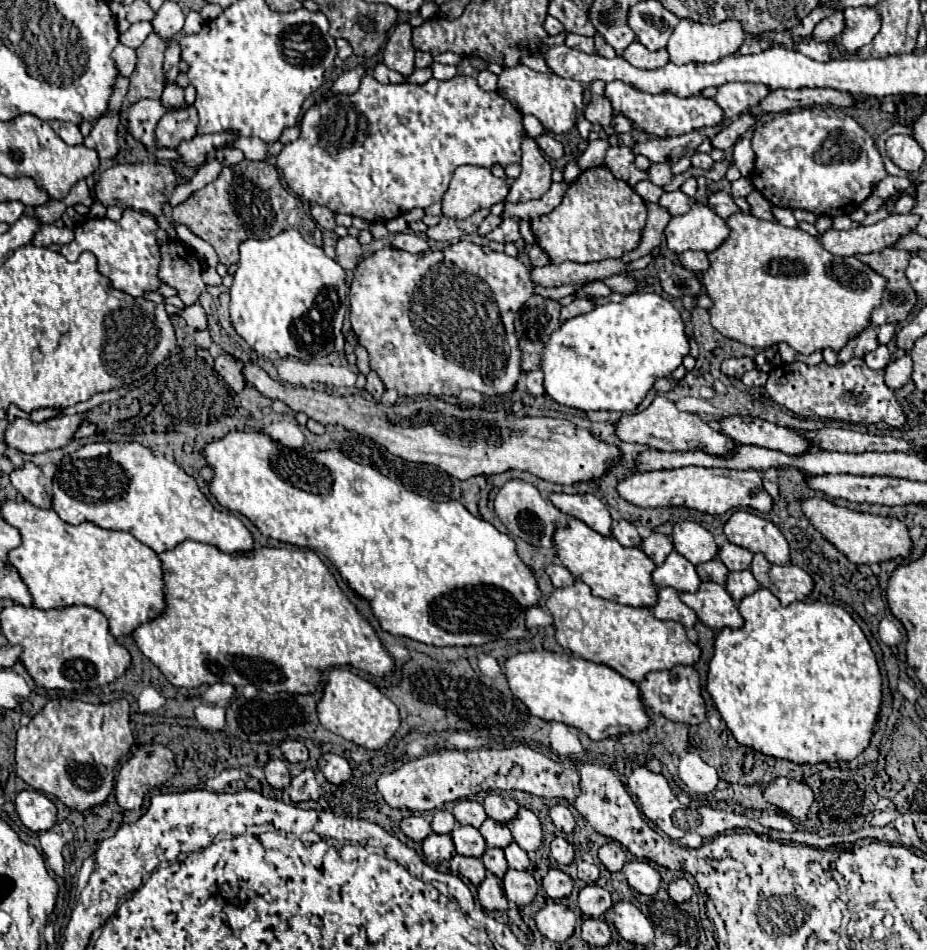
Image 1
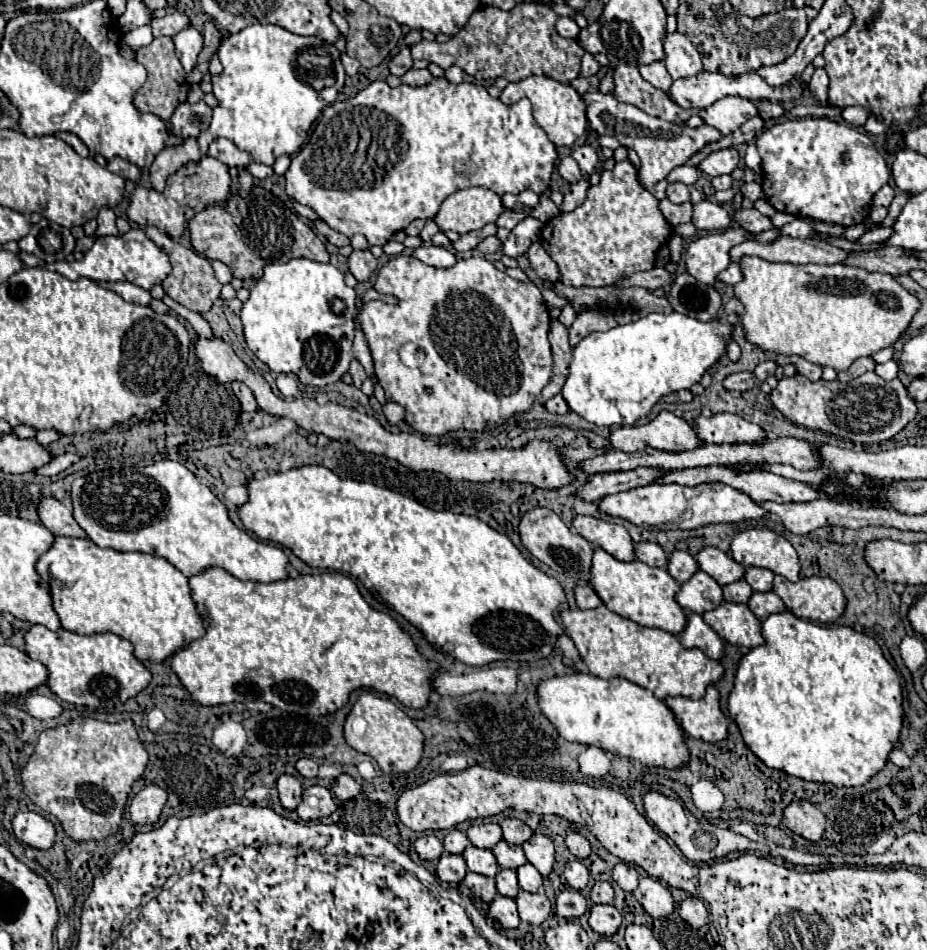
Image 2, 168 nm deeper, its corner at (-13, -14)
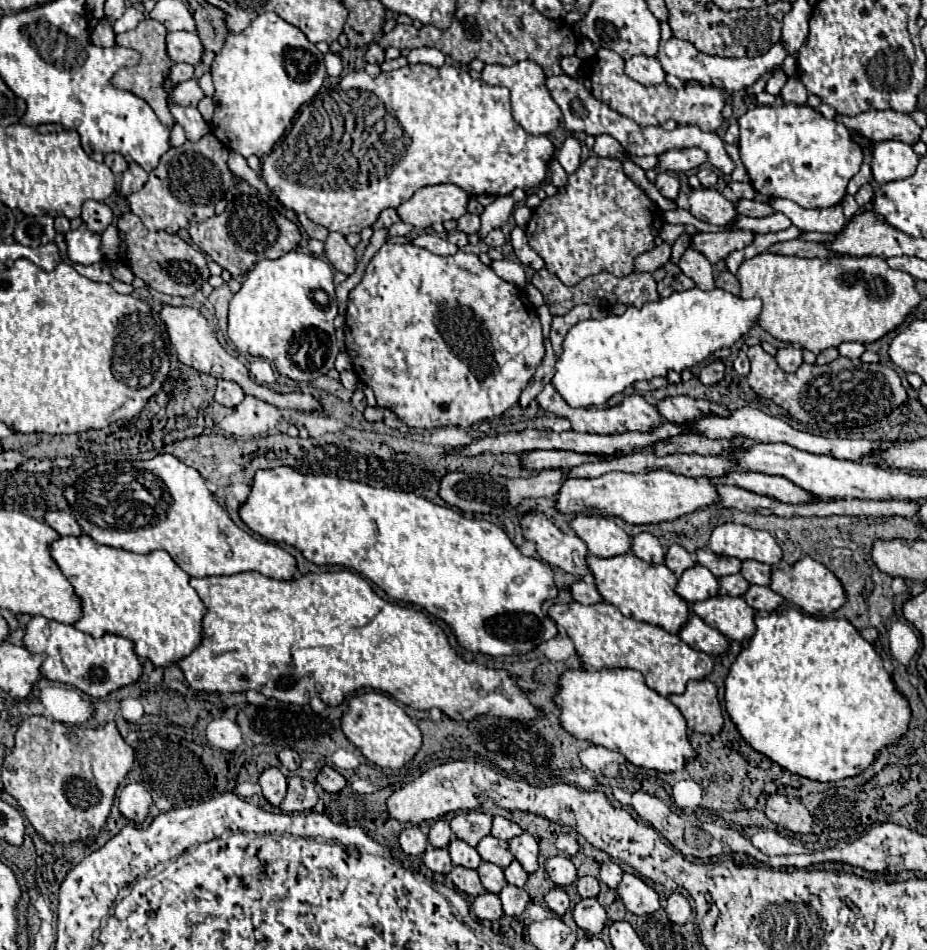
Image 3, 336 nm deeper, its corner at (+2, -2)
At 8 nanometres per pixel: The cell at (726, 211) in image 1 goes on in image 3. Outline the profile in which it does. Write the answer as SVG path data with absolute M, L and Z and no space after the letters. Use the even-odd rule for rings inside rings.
M737 200L735 210L741 216L751 216L751 218L763 218L775 212L767 202L757 202L757 200Z

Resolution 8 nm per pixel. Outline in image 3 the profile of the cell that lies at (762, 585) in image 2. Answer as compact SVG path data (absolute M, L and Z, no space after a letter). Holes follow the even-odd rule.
M745 560L741 564L741 576L749 584L767 586L769 584L769 572L771 572L771 566L769 564L763 564L763 562L757 562L757 560Z

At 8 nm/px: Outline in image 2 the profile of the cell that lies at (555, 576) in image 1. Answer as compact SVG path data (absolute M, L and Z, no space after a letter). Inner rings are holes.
M576 586L574 594L576 594L578 608L598 608L602 604L600 596L594 592L592 586Z

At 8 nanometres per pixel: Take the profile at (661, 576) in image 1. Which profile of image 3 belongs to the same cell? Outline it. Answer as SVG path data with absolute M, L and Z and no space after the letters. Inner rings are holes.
M695 564L681 574L675 592L687 602L707 600L717 594L717 578L705 566Z

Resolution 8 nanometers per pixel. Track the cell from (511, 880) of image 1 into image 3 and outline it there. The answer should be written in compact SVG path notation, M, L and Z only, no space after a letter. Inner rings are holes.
M507 884L507 886L501 890L499 898L501 898L501 904L503 904L503 912L505 912L507 916L521 916L523 910L525 910L525 906L529 904L529 894L527 894L527 890L525 890L525 888L511 886L511 884Z

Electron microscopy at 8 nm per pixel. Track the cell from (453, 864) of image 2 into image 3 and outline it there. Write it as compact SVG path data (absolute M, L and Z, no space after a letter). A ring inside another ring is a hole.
M431 844L427 846L425 854L421 856L423 864L433 870L433 872L439 872L439 874L449 874L453 870L453 862L449 858L449 852L447 848L433 848Z

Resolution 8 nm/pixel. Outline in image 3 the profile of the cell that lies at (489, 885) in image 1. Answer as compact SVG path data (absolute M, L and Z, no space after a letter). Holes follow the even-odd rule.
M483 892L479 896L475 896L473 900L473 912L479 920L497 920L503 916L503 908L501 908L501 900L497 894L491 892Z

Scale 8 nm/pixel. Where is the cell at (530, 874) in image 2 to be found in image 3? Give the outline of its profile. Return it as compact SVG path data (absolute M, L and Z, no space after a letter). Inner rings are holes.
M513 860L507 868L505 868L505 878L507 878L507 882L509 884L515 884L515 886L523 886L525 884L525 880L527 880L527 872L523 870L523 866L517 862L517 860Z

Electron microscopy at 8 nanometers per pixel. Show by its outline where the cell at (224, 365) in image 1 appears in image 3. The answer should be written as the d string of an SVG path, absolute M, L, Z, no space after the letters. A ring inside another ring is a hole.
M219 380L217 392L215 392L215 402L233 408L233 406L241 404L243 398L245 398L245 394L243 394L243 390L241 390L239 384L235 384L231 380Z

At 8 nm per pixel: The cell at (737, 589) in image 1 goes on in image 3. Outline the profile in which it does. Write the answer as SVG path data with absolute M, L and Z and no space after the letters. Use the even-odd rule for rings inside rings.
M749 586L749 590L743 594L743 600L755 608L757 612L773 612L783 604L783 598L775 594L769 586Z

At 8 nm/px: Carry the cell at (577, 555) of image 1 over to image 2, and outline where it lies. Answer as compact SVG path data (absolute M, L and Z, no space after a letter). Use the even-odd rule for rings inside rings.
M602 548L594 550L594 566L590 570L592 586L596 594L604 600L604 606L640 626L660 628L670 634L680 634L686 626L686 612L676 602L676 592L680 590L680 582L676 582L666 568L650 568L640 560L620 562L612 558Z

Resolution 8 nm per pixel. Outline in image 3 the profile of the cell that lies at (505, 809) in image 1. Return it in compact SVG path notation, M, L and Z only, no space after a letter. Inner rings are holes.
M495 816L495 818L493 818L493 830L491 830L491 834L493 834L495 838L511 840L513 836L519 836L521 832L523 832L523 830L521 830L519 824L515 824L515 822L511 822L511 820L503 818L503 816Z

